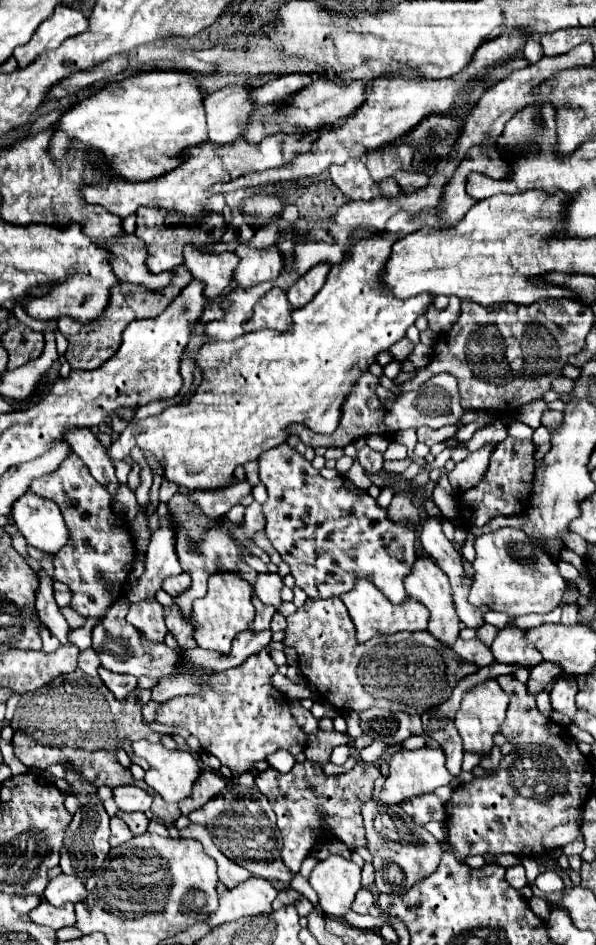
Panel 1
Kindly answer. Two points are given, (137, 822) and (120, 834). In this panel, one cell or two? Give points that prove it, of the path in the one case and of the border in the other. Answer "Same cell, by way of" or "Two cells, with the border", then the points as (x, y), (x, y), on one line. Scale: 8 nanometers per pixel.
Two cells, with the border (116, 816), (120, 817), (122, 821), (126, 822), (126, 825), (128, 825), (130, 831), (132, 831), (132, 833), (135, 836)

